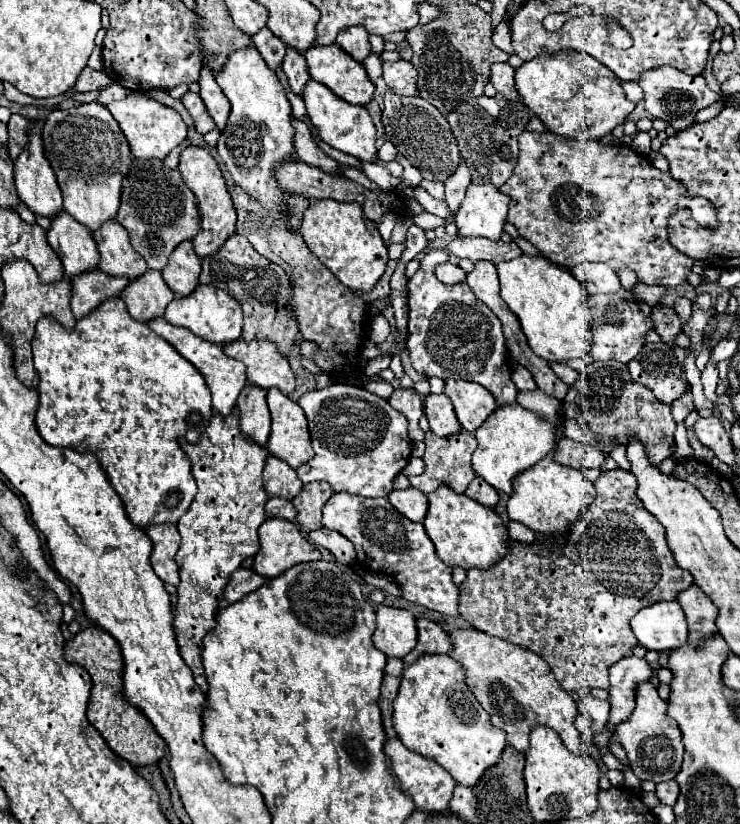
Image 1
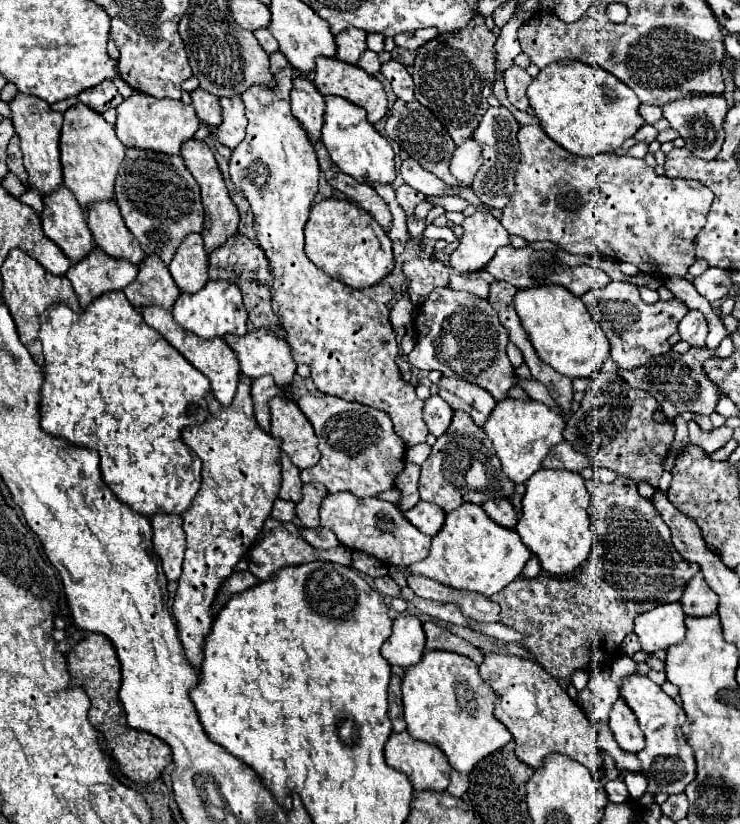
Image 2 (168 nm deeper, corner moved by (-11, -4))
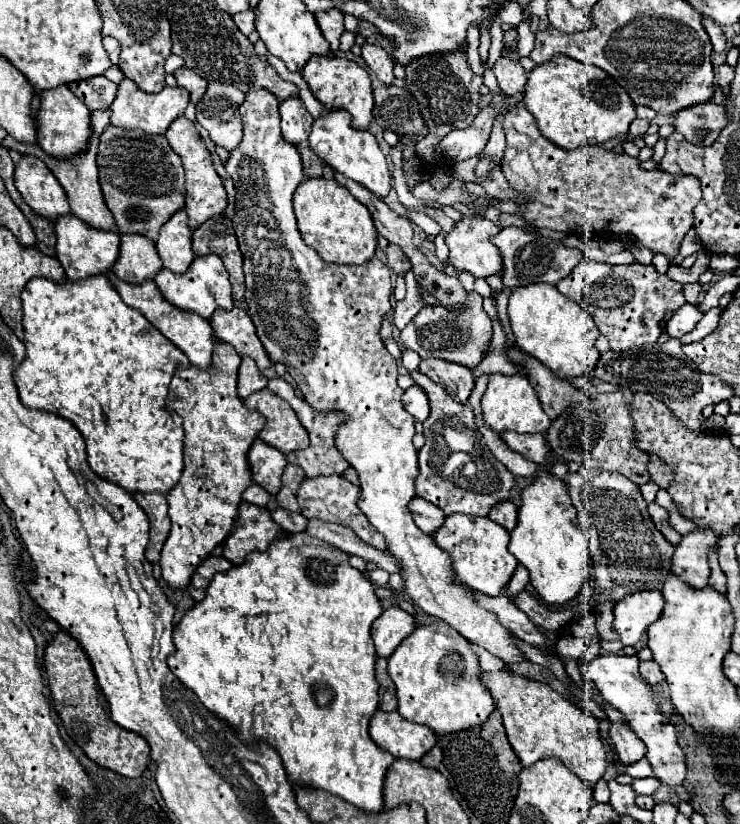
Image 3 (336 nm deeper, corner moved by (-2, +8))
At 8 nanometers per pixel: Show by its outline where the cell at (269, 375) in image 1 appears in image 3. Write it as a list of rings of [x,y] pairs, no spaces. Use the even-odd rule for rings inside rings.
[[[235,306],[229,312],[215,310],[209,322],[213,326],[215,336],[221,338],[223,342],[229,342],[239,356],[251,356],[261,370],[271,366],[271,360],[255,334],[255,326],[243,308]]]

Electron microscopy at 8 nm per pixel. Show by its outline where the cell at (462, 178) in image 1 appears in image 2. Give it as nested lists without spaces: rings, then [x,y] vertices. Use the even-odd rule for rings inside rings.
[[[466,140],[462,146],[456,148],[454,156],[452,156],[452,164],[450,164],[450,172],[452,176],[470,186],[472,180],[474,180],[474,174],[478,172],[482,164],[482,152],[480,152],[480,146],[474,142],[474,140]]]

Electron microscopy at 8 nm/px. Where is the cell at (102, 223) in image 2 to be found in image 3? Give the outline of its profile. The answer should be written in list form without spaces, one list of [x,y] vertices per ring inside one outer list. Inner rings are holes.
[[[91,112],[91,144],[87,144],[87,152],[83,152],[83,156],[75,156],[75,160],[55,160],[53,156],[47,156],[37,144],[33,148],[33,154],[37,158],[41,158],[49,170],[55,174],[55,178],[59,180],[59,184],[63,186],[69,206],[71,206],[71,214],[75,214],[77,218],[81,218],[85,224],[99,228],[99,230],[111,230],[117,232],[115,220],[109,212],[109,208],[105,206],[103,194],[101,194],[101,186],[99,186],[99,178],[97,178],[97,164],[95,164],[95,156],[97,156],[97,144],[99,144],[99,136],[105,130],[105,126],[109,124],[109,112]]]

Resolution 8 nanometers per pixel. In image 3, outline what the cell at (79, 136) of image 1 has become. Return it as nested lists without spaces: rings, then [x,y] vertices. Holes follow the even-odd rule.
[[[55,86],[51,90],[41,90],[41,106],[35,116],[39,146],[55,158],[73,158],[89,142],[91,136],[91,110],[73,96],[67,86]]]

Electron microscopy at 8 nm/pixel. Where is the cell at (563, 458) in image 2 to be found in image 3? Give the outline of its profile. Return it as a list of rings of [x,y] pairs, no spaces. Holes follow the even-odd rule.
[[[503,432],[503,442],[507,444],[509,450],[519,452],[523,458],[535,462],[535,464],[545,464],[547,462],[547,444],[543,440],[543,434],[519,434],[519,432]]]

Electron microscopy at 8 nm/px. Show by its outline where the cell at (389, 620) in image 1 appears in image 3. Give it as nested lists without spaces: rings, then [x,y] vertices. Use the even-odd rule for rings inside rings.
[[[399,606],[387,608],[371,628],[377,656],[389,658],[393,650],[415,630],[415,618],[401,610]]]

